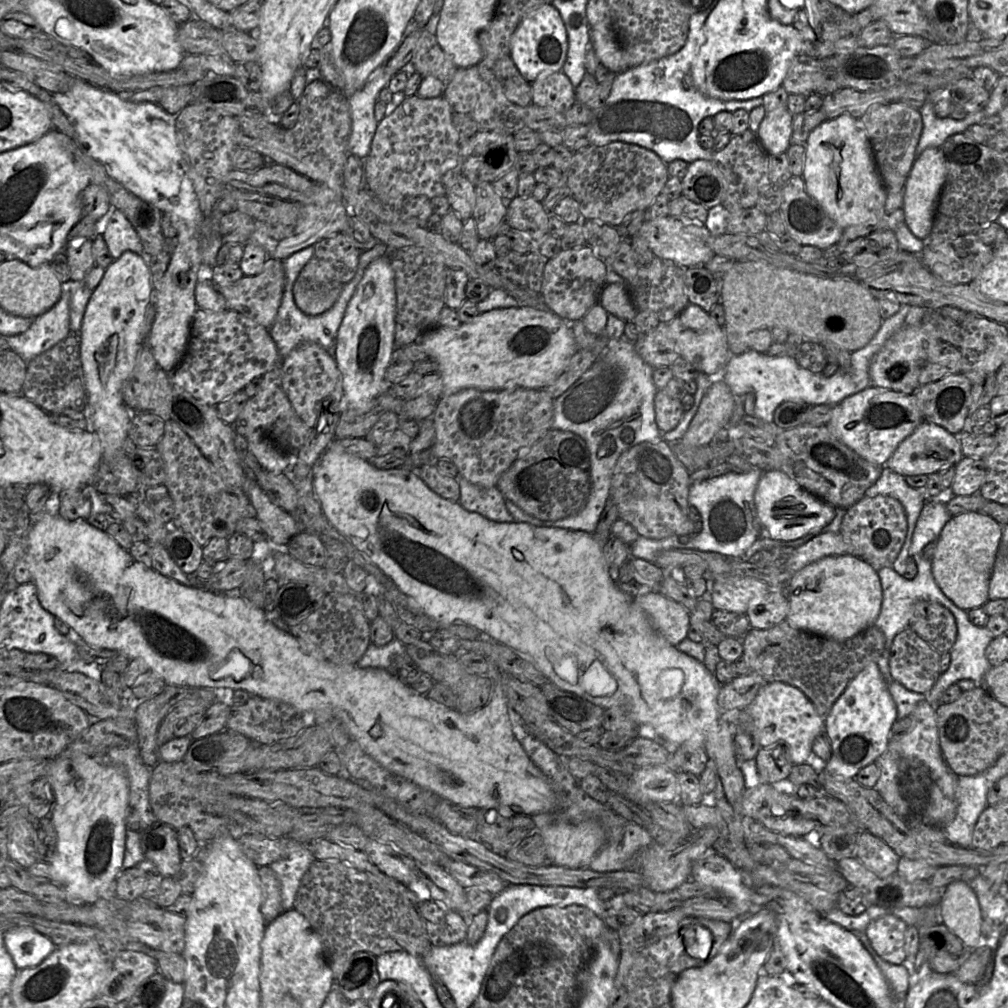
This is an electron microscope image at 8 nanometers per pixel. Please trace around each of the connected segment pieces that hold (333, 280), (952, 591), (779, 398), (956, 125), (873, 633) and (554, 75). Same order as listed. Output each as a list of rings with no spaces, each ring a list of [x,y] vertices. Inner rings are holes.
[[[313,256],[302,267],[293,284],[294,302],[306,315],[321,314],[332,306],[343,285],[327,261]]]
[[[967,512],[952,517],[937,539],[931,559],[933,577],[947,598],[965,611],[980,608],[989,601],[989,585],[1002,528],[996,520],[982,512]]]
[[[902,305],[895,315],[883,320],[880,329],[865,347],[851,353],[851,369],[848,372],[838,370],[834,375],[825,377],[822,373],[812,373],[804,369],[795,357],[770,356],[748,349],[742,354],[730,356],[721,378],[734,396],[754,393],[754,416],[768,423],[774,422],[776,408],[785,401],[802,401],[810,405],[837,405],[845,398],[872,386],[870,364],[889,338],[905,325],[920,324],[923,319],[927,319],[925,313],[937,311],[922,306]]]
[[[940,90],[929,92],[928,99],[919,109],[923,128],[916,148],[916,157],[927,148],[940,148],[948,137],[963,133],[968,126],[979,124],[985,117],[983,110],[979,110],[973,114],[967,114],[962,120],[954,120],[949,117],[938,118],[933,109],[935,103],[931,102],[929,96]]]
[[[786,621],[767,629],[750,629],[742,639],[744,660],[750,668],[750,673],[761,675],[767,683],[782,682],[801,690],[813,703],[816,711],[824,719],[832,706],[845,691],[849,683],[871,662],[877,662],[885,647],[885,635],[872,625],[858,635],[845,640],[835,641],[810,632],[792,627]]]
[[[562,71],[542,72],[531,82],[532,104],[566,111],[575,102],[575,88]]]

